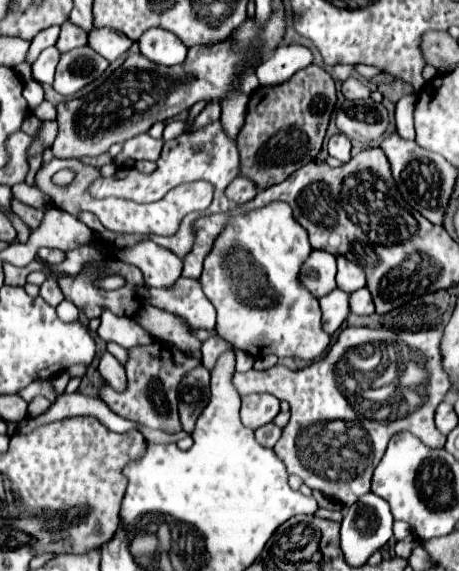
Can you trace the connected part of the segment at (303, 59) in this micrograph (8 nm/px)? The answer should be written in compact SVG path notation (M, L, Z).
M291 43L277 47L269 57L257 67L257 77L261 85L279 85L295 75L295 71L305 69L313 63L313 51L305 45Z

